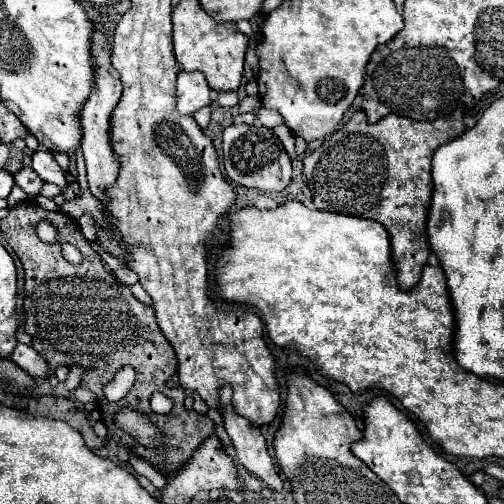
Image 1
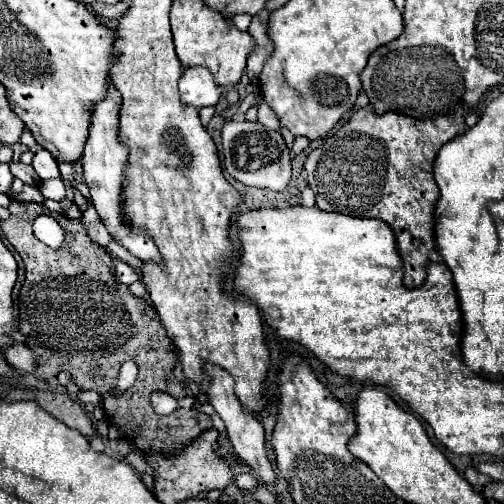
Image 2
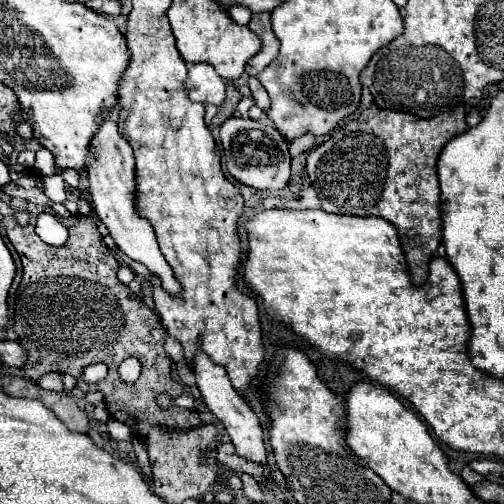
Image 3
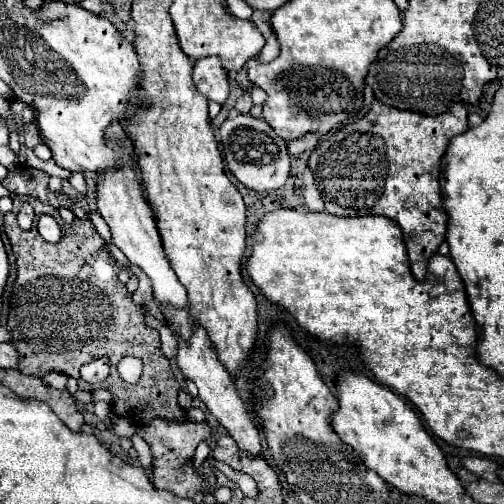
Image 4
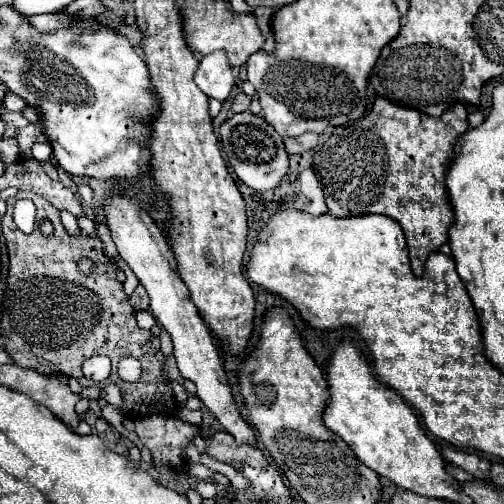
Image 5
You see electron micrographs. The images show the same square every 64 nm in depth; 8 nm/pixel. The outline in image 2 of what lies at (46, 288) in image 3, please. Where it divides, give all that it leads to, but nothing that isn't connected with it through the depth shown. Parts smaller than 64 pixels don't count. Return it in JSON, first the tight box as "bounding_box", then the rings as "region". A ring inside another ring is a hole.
{"bounding_box":[2,200,210,454],"region":[[[14,200],[8,210],[10,218],[2,220],[2,232],[26,266],[26,280],[20,290],[20,332],[38,360],[34,376],[50,380],[60,370],[66,370],[80,390],[96,390],[102,396],[106,420],[144,454],[180,454],[200,432],[210,430],[210,416],[196,408],[178,408],[168,416],[152,410],[150,394],[154,390],[174,398],[186,396],[184,386],[172,378],[176,366],[174,344],[166,336],[156,310],[142,298],[136,298],[126,284],[118,282],[112,256],[86,236],[82,222],[32,202]],[[40,214],[50,214],[64,228],[66,238],[60,248],[54,250],[34,236],[32,222]],[[126,360],[136,362],[138,378],[130,390],[116,398],[110,394],[110,388],[116,384],[118,370]],[[156,440],[166,440],[166,448],[150,448]]]}

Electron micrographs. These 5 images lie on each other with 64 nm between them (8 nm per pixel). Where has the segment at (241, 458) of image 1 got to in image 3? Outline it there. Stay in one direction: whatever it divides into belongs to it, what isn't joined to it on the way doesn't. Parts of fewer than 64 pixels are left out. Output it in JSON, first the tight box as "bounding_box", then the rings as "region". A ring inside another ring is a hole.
{"bounding_box":[194,350,270,478],"region":[[[198,350],[196,358],[194,358],[194,374],[196,374],[196,384],[198,384],[198,390],[202,392],[204,396],[204,402],[208,404],[210,412],[214,412],[218,416],[218,420],[224,424],[238,456],[250,460],[250,462],[258,462],[264,466],[264,476],[268,478],[270,476],[270,468],[268,468],[268,462],[266,462],[266,448],[264,448],[264,430],[260,426],[260,420],[258,416],[250,410],[250,406],[244,402],[244,398],[234,390],[228,374],[226,374],[226,368],[224,366],[218,366],[214,364],[202,350]]]}

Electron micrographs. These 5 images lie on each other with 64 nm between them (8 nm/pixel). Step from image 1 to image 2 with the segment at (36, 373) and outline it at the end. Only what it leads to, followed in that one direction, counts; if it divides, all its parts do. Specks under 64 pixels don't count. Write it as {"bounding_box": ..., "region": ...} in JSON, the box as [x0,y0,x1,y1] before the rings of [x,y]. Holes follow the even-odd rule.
{"bounding_box":[2,342,36,374],"region":[[[14,342],[10,348],[2,350],[2,354],[8,360],[8,364],[14,366],[16,370],[20,370],[20,372],[32,374],[34,368],[36,368],[36,358],[32,356],[32,350],[26,344]]]}

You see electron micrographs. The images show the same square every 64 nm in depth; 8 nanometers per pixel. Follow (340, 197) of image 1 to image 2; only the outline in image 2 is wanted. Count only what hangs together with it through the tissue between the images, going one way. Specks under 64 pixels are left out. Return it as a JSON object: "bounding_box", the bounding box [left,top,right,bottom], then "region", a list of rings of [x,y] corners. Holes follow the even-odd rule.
{"bounding_box":[304,108,464,288],"region":[[[362,108],[356,110],[340,130],[326,138],[326,166],[316,168],[304,162],[308,184],[314,190],[316,202],[322,210],[378,218],[394,230],[396,248],[404,262],[404,286],[408,288],[418,288],[424,284],[428,256],[436,248],[434,208],[438,202],[438,186],[432,180],[432,164],[436,150],[446,142],[424,142],[424,134],[446,134],[442,128],[454,128],[456,134],[464,132],[460,114],[462,110],[458,110],[458,122],[454,122],[450,116],[444,116],[446,124],[436,124],[434,120],[416,120],[396,112],[376,116],[372,108]],[[388,164],[394,164],[394,176],[390,178]],[[380,178],[386,178],[382,188]],[[404,216],[410,218],[410,224],[404,220],[402,226]]]}

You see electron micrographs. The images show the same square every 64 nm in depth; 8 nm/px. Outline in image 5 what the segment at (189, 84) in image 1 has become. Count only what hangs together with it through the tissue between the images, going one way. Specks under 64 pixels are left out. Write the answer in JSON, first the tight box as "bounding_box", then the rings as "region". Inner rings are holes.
{"bounding_box":[194,52,234,102],"region":[[[212,52],[200,60],[200,66],[194,74],[194,82],[208,96],[224,102],[230,96],[234,86],[232,68],[224,52]]]}

